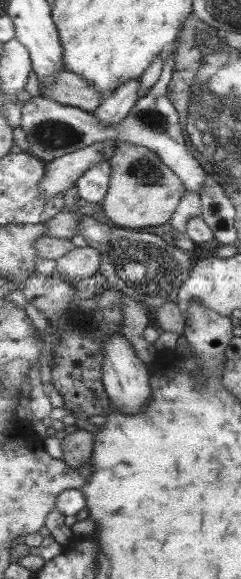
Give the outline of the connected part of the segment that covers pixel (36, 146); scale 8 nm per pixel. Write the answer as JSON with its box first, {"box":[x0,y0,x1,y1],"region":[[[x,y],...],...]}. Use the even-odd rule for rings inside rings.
{"box":[21,39,206,193],"region":[[[175,39],[175,43],[171,44],[169,53],[162,63],[157,81],[147,90],[145,95],[137,98],[130,112],[121,122],[106,124],[95,113],[83,111],[80,107],[61,105],[61,103],[41,94],[32,97],[27,102],[21,102],[23,112],[21,127],[27,133],[27,141],[30,144],[29,153],[48,163],[94,143],[103,141],[114,141],[116,145],[123,142],[133,143],[155,152],[162,162],[182,180],[187,191],[198,193],[203,186],[204,179],[206,179],[206,173],[188,150],[185,135],[178,122],[178,113],[173,109],[173,104],[165,95],[166,85],[169,83],[174,66],[174,51],[178,44],[178,39]]]}

